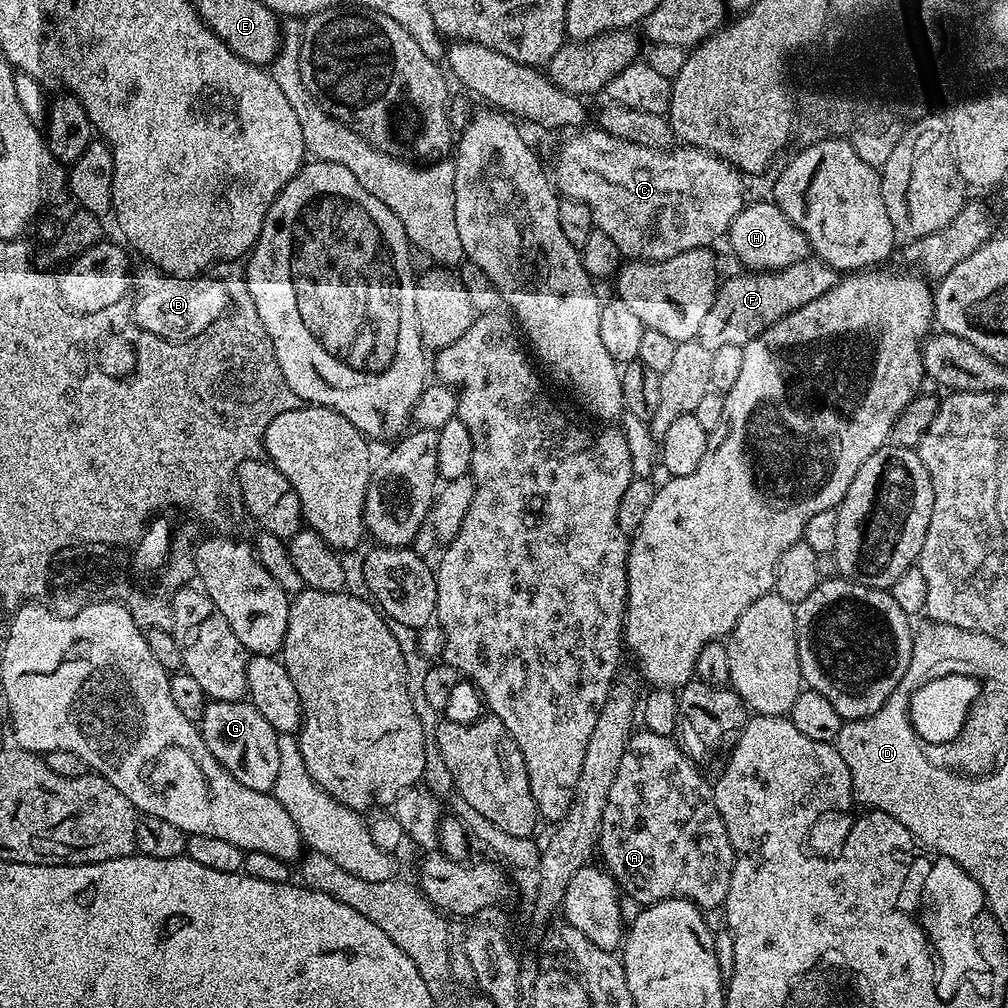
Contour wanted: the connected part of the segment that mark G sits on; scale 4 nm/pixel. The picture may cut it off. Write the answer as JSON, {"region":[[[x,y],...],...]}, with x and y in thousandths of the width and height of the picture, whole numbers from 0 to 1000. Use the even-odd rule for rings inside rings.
{"region":[[[245,693],[236,696],[207,694],[200,712],[196,716],[196,721],[208,748],[212,748],[214,755],[229,770],[236,772],[236,776],[240,776],[240,780],[248,780],[248,784],[257,786],[269,786],[272,772],[276,772],[276,727],[268,720],[268,716],[264,716],[264,712],[260,712],[260,708],[256,708],[256,704],[249,696]]]}

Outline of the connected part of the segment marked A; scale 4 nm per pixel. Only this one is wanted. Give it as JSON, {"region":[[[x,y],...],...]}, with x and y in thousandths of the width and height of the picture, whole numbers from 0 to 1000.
{"region":[[[631,724],[623,733],[621,748],[617,748],[617,757],[613,760],[612,770],[609,771],[609,780],[605,780],[605,792],[601,792],[601,804],[597,808],[593,830],[593,849],[599,852],[597,857],[601,864],[611,872],[611,880],[622,892],[624,889],[631,896],[631,899],[652,897],[658,893],[684,893],[695,903],[713,902],[717,898],[720,887],[724,883],[726,840],[724,839],[724,831],[720,827],[720,819],[712,808],[710,797],[706,791],[707,779],[698,770],[701,769],[690,761],[690,757],[675,743],[674,737],[668,731],[649,728],[642,724]]]}

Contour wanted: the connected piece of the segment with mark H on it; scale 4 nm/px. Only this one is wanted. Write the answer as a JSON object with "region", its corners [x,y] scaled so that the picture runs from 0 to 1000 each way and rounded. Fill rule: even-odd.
{"region":[[[765,197],[739,201],[720,231],[726,250],[747,271],[770,270],[804,254],[802,237]]]}

